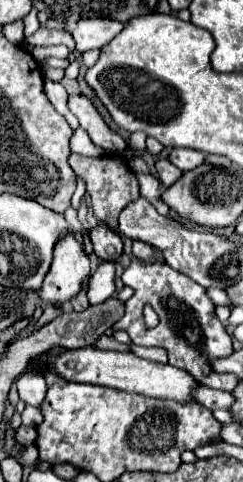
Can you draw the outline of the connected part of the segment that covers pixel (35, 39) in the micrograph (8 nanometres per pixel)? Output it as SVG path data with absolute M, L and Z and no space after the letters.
M40 27L34 35L30 35L26 39L26 43L32 45L32 47L36 47L36 45L60 45L62 43L70 51L74 51L74 39L72 39L70 33L66 33L66 31L50 31L46 27Z

